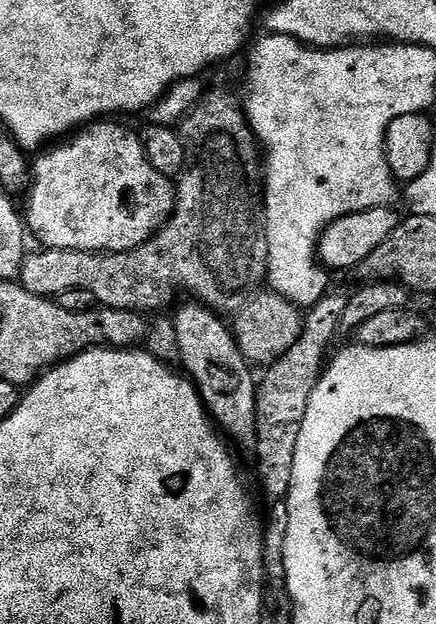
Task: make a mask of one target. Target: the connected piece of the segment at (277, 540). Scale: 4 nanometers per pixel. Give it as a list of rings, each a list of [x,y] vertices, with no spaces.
[[[338,288],[327,291],[313,308],[305,313],[302,322],[302,336],[287,352],[265,369],[266,377],[261,377],[257,385],[258,401],[258,480],[262,483],[262,496],[266,499],[264,508],[264,531],[262,534],[262,557],[266,563],[268,584],[278,588],[286,581],[284,570],[284,538],[288,534],[288,494],[292,486],[292,462],[296,454],[296,438],[300,438],[300,426],[308,410],[308,398],[316,390],[318,379],[324,371],[326,343],[330,336],[338,334],[342,327],[344,310],[348,307],[351,293]]]

